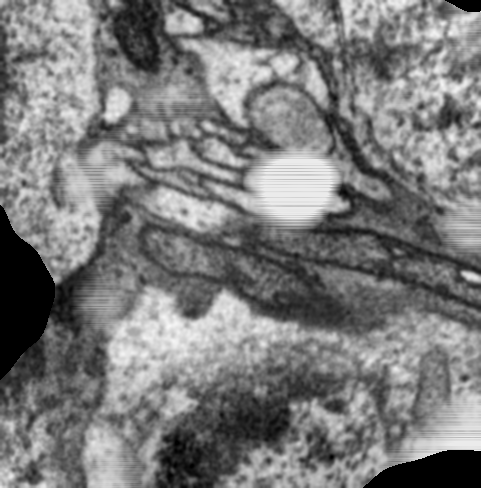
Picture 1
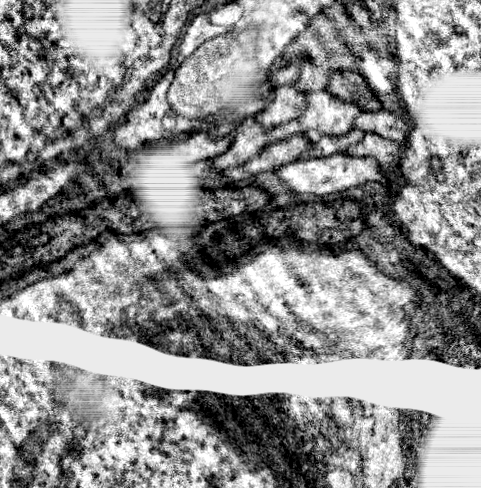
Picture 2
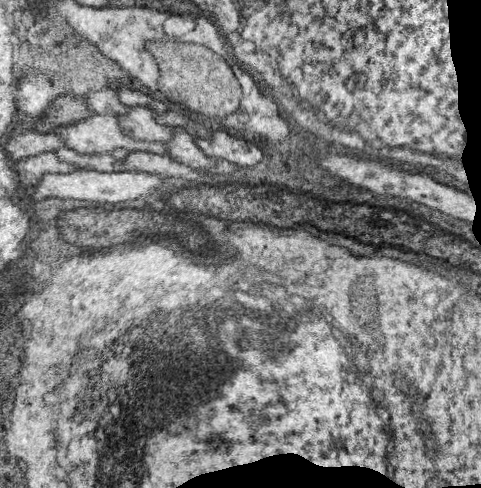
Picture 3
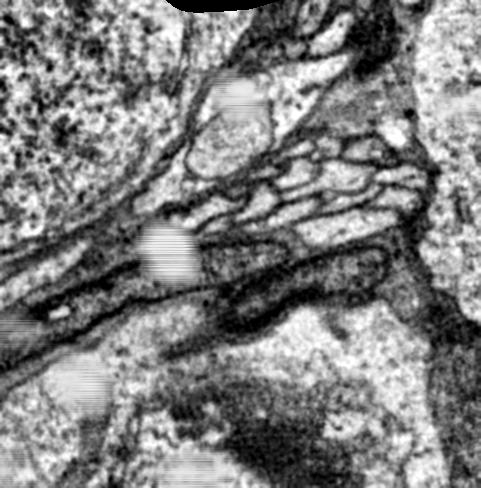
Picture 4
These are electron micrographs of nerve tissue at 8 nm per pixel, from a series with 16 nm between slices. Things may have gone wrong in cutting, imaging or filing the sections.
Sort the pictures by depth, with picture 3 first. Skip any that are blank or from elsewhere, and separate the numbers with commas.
3, 2, 4, 1

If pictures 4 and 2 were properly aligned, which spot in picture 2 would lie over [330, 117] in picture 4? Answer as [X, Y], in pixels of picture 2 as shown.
[314, 44]

